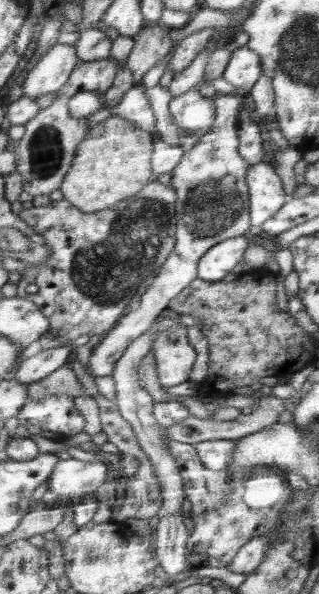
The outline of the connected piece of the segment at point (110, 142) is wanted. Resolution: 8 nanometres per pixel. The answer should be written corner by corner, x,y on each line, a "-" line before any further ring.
120,115
98,123
81,144
73,168
62,185
65,198
84,212
95,213
144,191
153,180
155,138
154,134

